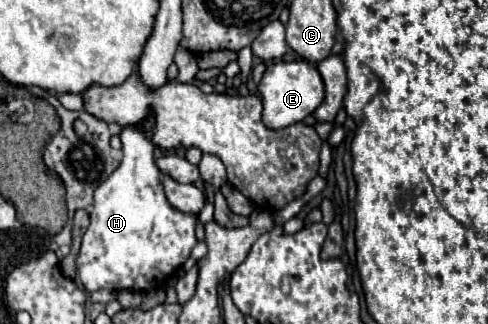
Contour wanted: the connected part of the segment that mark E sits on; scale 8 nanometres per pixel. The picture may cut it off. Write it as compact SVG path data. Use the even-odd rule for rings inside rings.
M276 60L276 62L268 64L268 68L258 84L258 92L260 92L262 104L264 104L264 114L262 114L264 126L270 130L280 130L280 128L286 128L290 124L304 120L320 106L320 102L324 98L324 84L322 84L318 70L314 66L310 66L308 62Z

